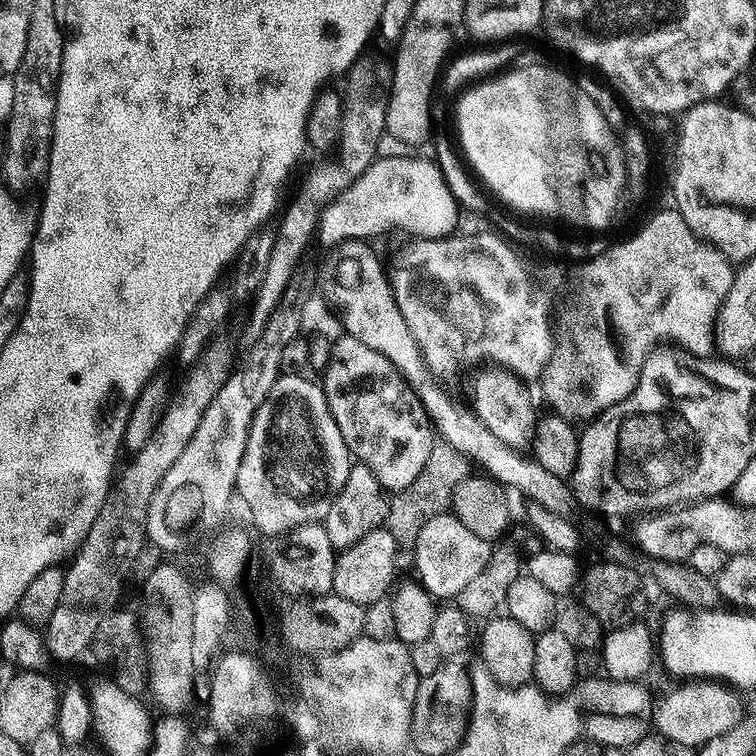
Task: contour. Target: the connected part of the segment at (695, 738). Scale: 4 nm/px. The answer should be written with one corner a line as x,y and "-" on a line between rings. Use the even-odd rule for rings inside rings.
713,681
683,684
686,685
668,693
661,703
659,701
654,712
655,731
667,740
678,742
689,750
699,748
705,742
732,730
745,717
744,706
731,687

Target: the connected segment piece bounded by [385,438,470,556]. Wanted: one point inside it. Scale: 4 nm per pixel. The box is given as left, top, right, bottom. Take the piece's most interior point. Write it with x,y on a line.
430,495

